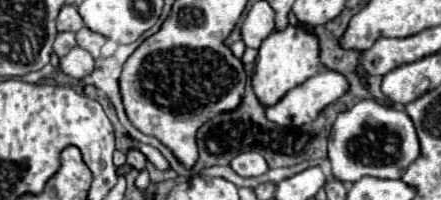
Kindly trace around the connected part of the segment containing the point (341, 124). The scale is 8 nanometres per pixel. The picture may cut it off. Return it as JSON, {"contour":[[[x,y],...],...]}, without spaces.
{"contour":[[[361,100],[351,110],[341,112],[331,130],[329,160],[333,176],[341,182],[357,182],[363,176],[401,178],[419,154],[419,140],[411,118],[403,110],[383,106],[375,100]]]}

